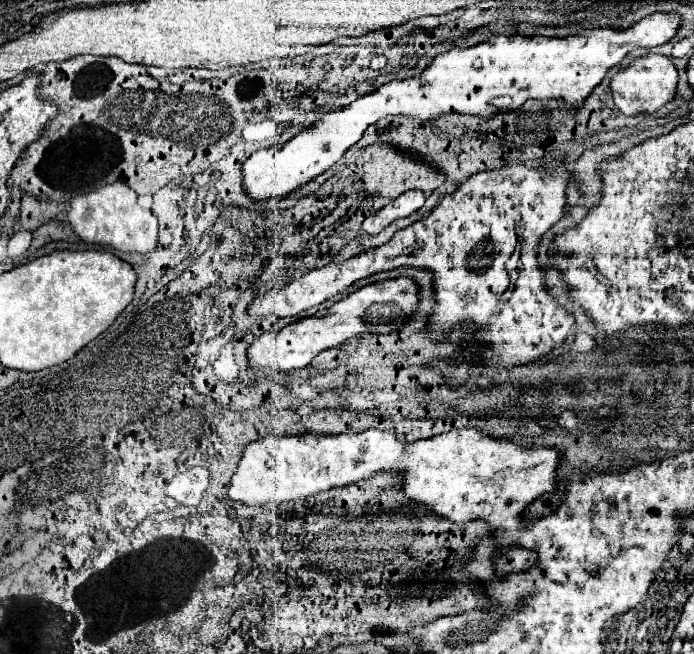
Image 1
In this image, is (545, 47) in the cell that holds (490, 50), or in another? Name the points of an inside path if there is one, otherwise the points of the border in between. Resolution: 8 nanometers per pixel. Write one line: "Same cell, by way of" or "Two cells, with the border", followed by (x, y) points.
Same cell, by way of (517, 54)

